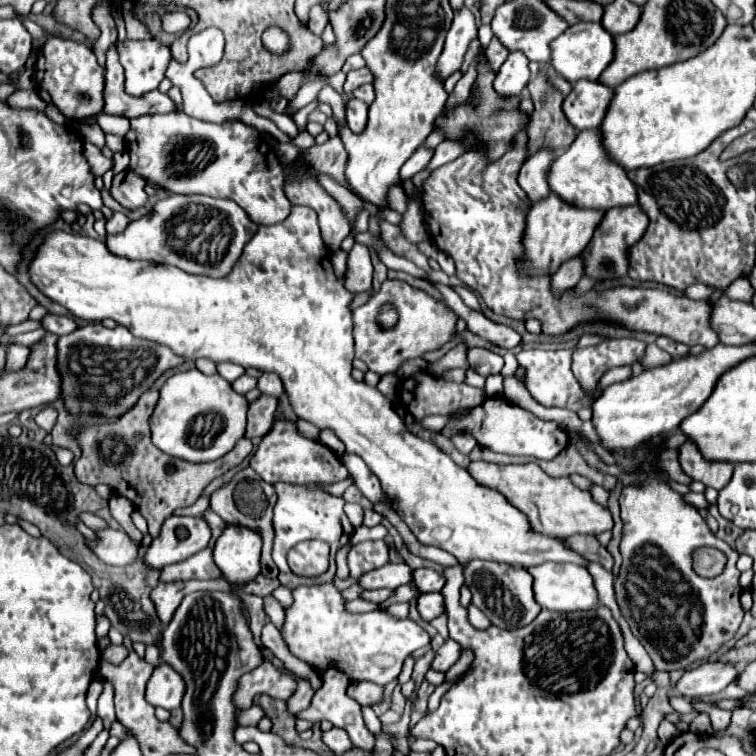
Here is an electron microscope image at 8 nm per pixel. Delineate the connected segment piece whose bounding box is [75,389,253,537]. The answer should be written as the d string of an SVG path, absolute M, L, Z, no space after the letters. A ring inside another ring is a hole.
M151 389L145 395L141 395L137 405L129 409L115 423L91 425L79 431L77 441L83 455L79 461L75 461L75 475L77 479L81 479L81 483L87 485L105 483L115 493L127 497L135 507L139 507L141 515L149 523L151 537L159 535L163 521L171 517L175 509L193 505L203 493L203 489L215 477L239 465L253 451L253 443L249 439L241 439L237 447L229 451L229 455L213 463L189 463L159 451L151 441L151 429L149 429L149 415L153 413L157 399L159 399L159 391Z

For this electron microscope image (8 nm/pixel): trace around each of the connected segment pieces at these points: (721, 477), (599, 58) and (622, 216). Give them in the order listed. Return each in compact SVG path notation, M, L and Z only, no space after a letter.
M687 441L679 449L679 463L681 469L695 481L701 481L707 487L721 489L725 483L729 483L733 475L733 463L727 461L709 461L703 459L701 451L695 447L695 443Z
M575 23L563 35L553 41L553 55L551 65L557 73L561 73L569 83L577 83L579 79L599 79L599 75L609 67L613 61L615 43L613 35L603 29L601 23Z
M637 203L627 205L627 207L613 207L611 211L607 211L605 219L601 221L601 225L597 227L597 231L591 239L591 245L581 253L585 259L585 273L593 275L601 281L627 275L629 263L625 259L625 249L629 249L633 243L637 243L637 239L641 239L647 225L649 225L649 217L641 209L641 205L637 207Z

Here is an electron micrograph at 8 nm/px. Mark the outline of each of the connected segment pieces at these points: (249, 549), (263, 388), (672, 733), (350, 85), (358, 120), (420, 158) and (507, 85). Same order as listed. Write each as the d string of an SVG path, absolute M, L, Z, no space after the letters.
M227 525L215 543L213 559L227 581L247 583L261 571L261 545L259 531L241 525Z
M263 373L259 377L259 383L257 383L257 389L265 395L273 395L273 397L281 397L283 395L283 383L279 379L277 373Z
M664 719L661 722L657 733L658 738L661 740L663 745L671 743L675 737L679 737L679 735L681 735L681 731L677 731L677 729L675 729L675 725L667 719Z
M363 67L363 69L357 69L357 71L349 71L347 73L347 81L345 81L345 93L347 95L351 95L357 87L361 87L361 85L365 85L365 83L373 83L373 73L367 69L367 67Z
M355 97L349 99L347 105L347 125L351 131L363 131L367 119L367 105Z
M419 147L415 153L413 153L413 159L409 159L409 163L405 163L401 167L401 179L411 179L413 175L417 175L419 171L423 171L429 161L433 159L433 149L427 149L427 147Z
M511 53L495 75L495 81L493 81L495 93L503 99L519 97L521 91L529 83L529 67L527 65L529 65L529 61L525 59L525 55Z

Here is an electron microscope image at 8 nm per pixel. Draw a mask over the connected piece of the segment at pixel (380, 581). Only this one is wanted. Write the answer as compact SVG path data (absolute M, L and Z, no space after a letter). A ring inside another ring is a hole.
M387 563L385 567L373 569L359 579L361 587L365 587L365 589L381 589L381 587L397 589L411 581L413 581L413 569L407 563L399 563L399 565Z

